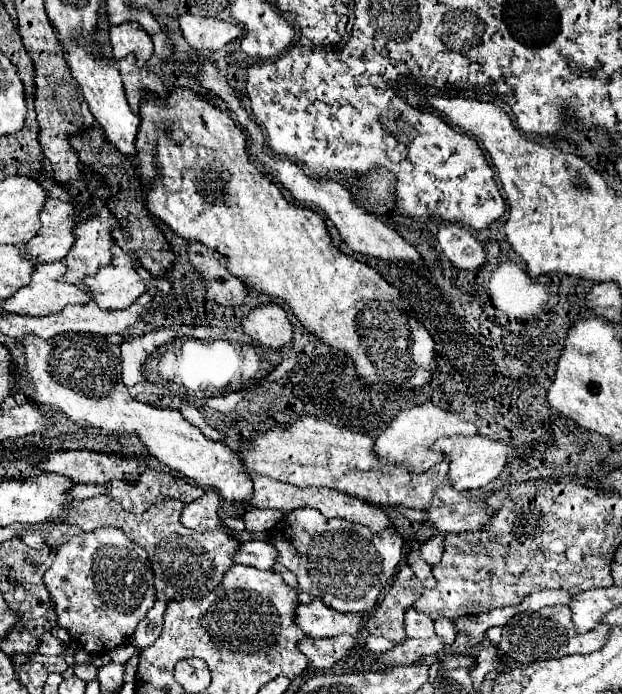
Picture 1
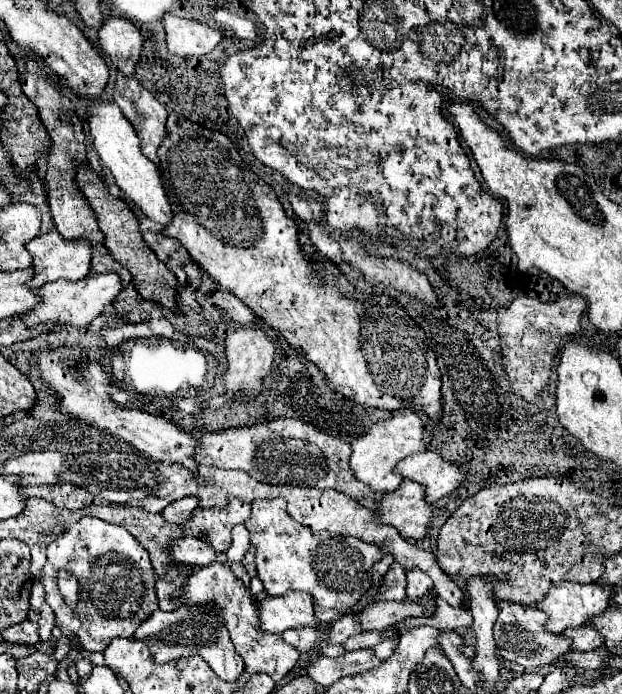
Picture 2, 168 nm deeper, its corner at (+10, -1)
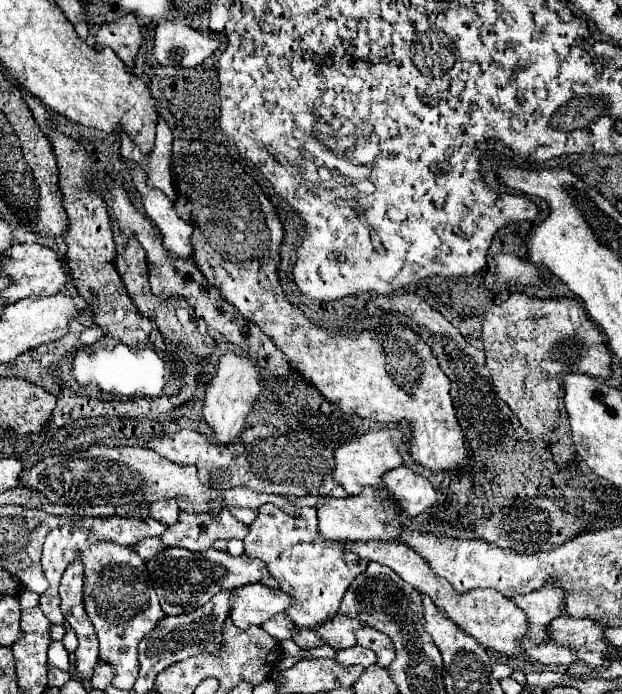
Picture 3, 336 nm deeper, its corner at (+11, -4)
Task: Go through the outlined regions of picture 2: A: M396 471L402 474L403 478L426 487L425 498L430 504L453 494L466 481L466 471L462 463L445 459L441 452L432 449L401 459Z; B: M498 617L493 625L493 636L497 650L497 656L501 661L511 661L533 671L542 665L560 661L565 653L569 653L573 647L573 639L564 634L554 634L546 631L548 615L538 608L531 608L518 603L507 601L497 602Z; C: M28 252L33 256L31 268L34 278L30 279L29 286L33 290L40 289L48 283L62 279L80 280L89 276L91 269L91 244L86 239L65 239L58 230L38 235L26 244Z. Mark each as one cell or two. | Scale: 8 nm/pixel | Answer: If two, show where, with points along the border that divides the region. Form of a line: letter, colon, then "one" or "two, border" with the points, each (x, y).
A: one
B: one
C: one

